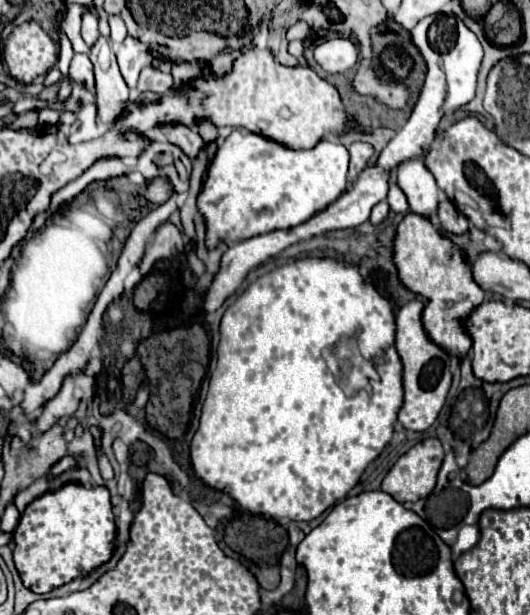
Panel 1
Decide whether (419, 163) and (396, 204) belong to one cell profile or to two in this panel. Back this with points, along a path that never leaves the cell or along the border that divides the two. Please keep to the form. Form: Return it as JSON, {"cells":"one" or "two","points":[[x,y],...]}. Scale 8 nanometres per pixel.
{"cells":"two","points":[[397,183],[399,185],[399,188],[403,190],[405,196],[407,197],[410,211]]}

